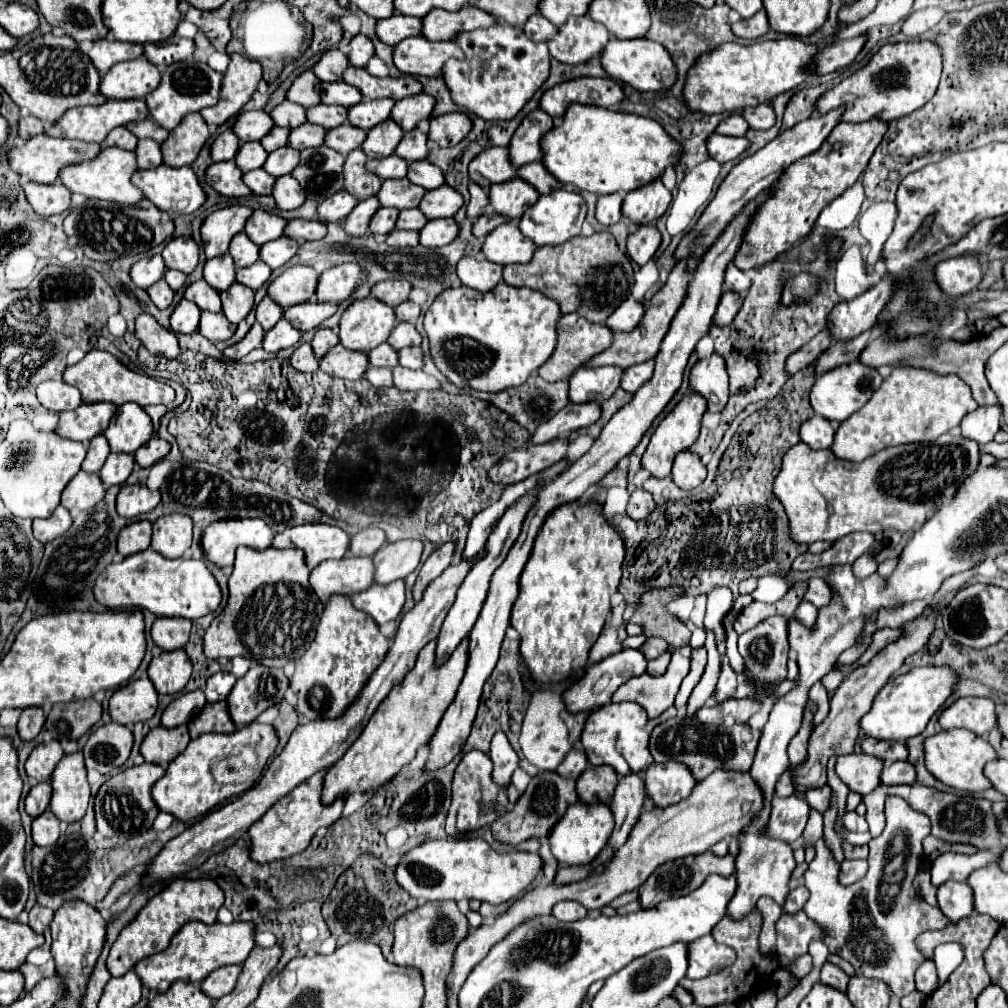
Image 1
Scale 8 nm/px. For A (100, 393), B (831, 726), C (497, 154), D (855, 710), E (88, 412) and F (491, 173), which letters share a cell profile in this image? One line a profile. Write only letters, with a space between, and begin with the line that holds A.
A
B D
C F
E

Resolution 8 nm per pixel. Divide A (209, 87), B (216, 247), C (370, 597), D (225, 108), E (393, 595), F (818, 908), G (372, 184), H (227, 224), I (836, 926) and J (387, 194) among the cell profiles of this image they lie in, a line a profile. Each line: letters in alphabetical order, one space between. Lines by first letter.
A
B H
C E
D
F I
G
J

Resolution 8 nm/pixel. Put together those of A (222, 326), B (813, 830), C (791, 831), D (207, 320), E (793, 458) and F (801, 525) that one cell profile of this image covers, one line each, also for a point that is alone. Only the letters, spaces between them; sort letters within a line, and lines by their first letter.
A D
B
C
E F

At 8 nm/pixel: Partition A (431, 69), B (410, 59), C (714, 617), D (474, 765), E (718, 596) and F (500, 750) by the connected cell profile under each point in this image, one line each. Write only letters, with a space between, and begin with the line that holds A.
A B
C E
D
F

